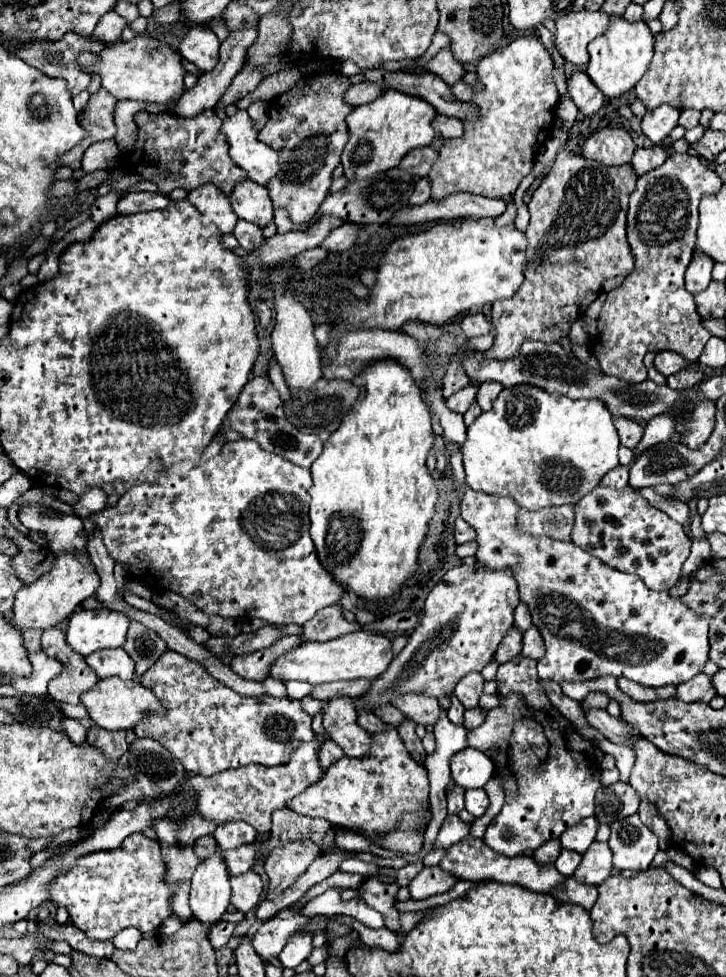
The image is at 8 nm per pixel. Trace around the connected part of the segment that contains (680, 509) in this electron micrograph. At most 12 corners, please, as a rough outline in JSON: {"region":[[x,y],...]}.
{"region":[[651,488],[641,494],[651,506],[667,512],[675,522],[691,520],[691,508],[685,502],[655,494]]}

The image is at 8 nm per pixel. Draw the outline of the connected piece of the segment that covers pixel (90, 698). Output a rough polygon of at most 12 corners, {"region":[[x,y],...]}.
{"region":[[105,678],[81,694],[91,720],[131,730],[161,712],[149,688]]}

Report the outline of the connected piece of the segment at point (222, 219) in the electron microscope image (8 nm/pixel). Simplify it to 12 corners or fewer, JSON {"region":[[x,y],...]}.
{"region":[[213,184],[189,192],[205,226],[231,234],[237,214]]}

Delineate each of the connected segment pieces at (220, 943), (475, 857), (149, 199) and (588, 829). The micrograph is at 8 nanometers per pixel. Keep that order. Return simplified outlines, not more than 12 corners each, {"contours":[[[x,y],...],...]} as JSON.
{"contours":[[[217,922],[209,932],[211,946],[223,948],[235,924]],[[481,838],[449,846],[439,866],[459,880],[551,892],[567,878],[533,856],[501,856]],[[129,192],[119,200],[119,214],[165,210],[167,194]],[[589,816],[559,840],[563,848],[583,854],[595,840],[597,820]]]}

